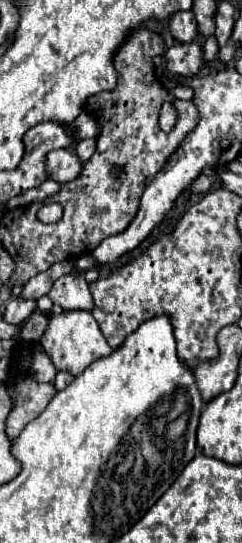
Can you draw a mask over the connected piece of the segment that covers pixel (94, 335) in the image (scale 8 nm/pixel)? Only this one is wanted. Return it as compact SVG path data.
M82 310L62 312L50 318L48 328L50 328L50 358L58 370L66 370L72 376L84 372L84 368L90 366L94 360L112 354L112 348L108 346L104 334L98 328L98 322L90 312L82 312Z

